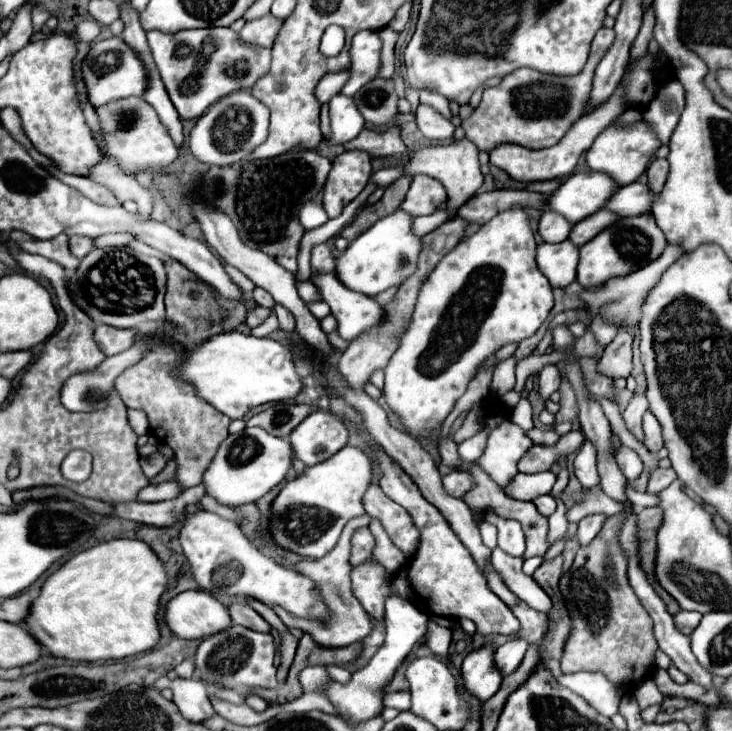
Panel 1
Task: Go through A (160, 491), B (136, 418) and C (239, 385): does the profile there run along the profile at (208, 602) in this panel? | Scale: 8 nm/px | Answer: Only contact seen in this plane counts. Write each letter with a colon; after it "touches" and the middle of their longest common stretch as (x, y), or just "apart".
A: apart
B: apart
C: apart

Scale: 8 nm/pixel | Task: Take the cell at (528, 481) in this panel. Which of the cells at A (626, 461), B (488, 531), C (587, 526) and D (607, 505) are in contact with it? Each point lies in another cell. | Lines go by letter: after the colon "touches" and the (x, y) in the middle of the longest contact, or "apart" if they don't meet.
A: apart
B: apart
C: apart
D: apart

